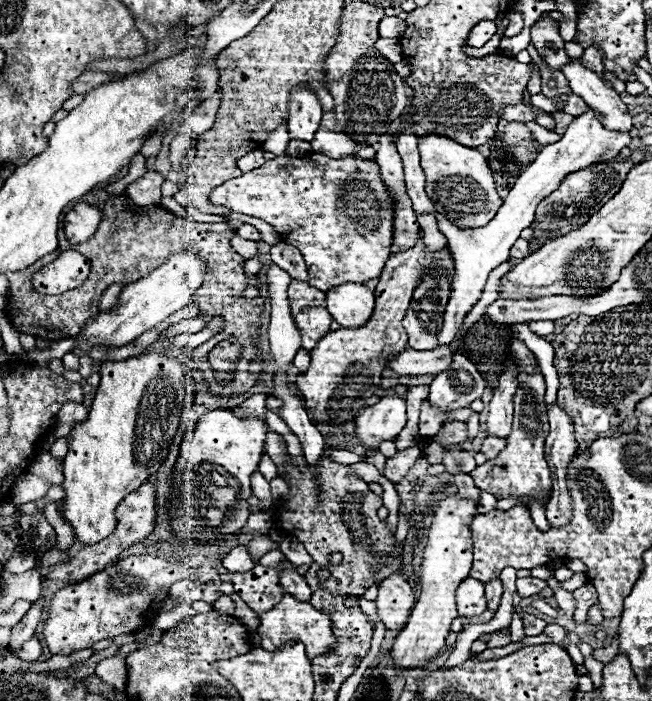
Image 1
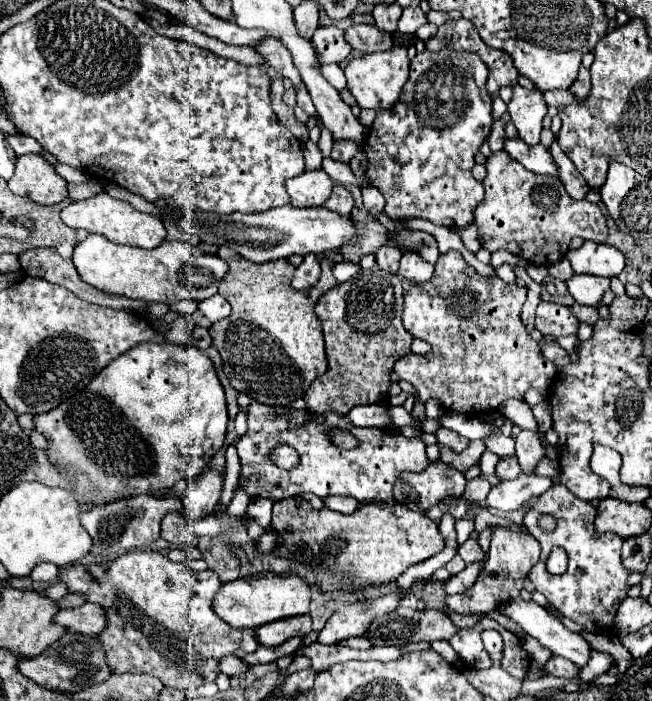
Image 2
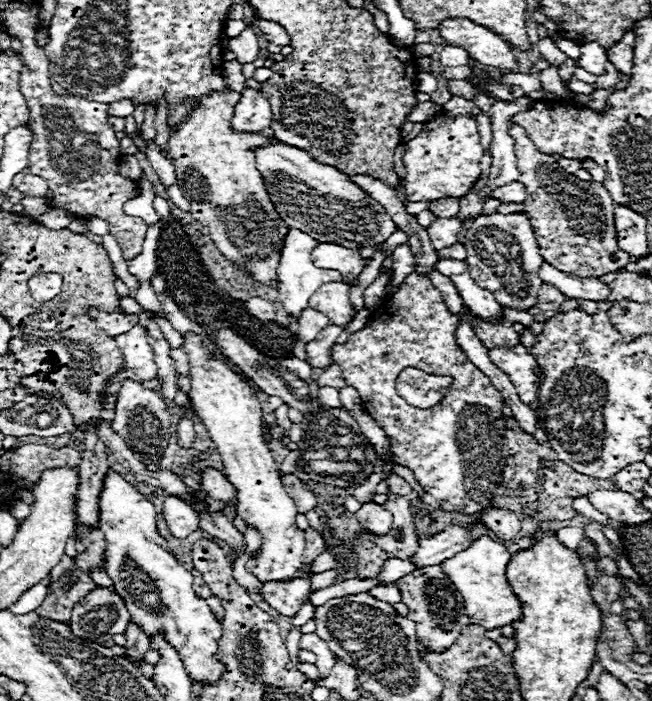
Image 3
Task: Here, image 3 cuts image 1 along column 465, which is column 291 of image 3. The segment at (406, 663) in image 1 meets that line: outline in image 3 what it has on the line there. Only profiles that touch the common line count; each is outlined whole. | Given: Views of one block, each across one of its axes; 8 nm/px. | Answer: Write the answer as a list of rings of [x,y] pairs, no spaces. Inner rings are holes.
[[[188,334],[186,336],[186,344],[182,346],[182,350],[190,356],[190,380],[192,380],[192,390],[190,390],[190,402],[200,418],[200,422],[208,428],[210,438],[216,442],[216,448],[222,456],[222,464],[224,464],[224,474],[228,478],[228,482],[236,488],[236,512],[238,516],[250,526],[256,528],[262,534],[262,546],[256,552],[254,558],[248,560],[246,570],[250,574],[254,574],[262,584],[264,582],[284,582],[284,580],[292,580],[296,576],[300,576],[300,568],[302,568],[302,558],[304,558],[304,532],[298,530],[296,526],[296,504],[294,500],[286,494],[282,482],[280,482],[280,472],[276,470],[276,462],[272,452],[266,446],[264,440],[264,414],[260,408],[258,398],[250,392],[248,384],[244,384],[244,380],[240,380],[240,376],[228,366],[224,364],[218,356],[208,358],[208,350],[202,346],[202,338],[196,334]]]

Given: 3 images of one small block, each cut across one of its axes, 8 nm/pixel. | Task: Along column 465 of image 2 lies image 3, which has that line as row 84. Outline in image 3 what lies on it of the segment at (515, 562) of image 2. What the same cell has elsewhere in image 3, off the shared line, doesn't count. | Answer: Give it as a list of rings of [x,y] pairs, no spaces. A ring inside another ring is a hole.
[[[608,62],[608,64],[606,64],[606,70],[596,78],[594,88],[596,88],[596,90],[608,90],[608,88],[612,88],[618,80],[620,80],[620,72],[616,70],[616,66],[614,66],[612,62]]]

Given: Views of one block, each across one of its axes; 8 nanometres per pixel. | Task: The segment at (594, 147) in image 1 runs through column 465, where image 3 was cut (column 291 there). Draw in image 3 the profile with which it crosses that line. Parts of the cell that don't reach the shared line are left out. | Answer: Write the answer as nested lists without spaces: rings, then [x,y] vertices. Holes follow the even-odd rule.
[[[292,228],[286,236],[286,244],[284,244],[284,252],[282,252],[282,258],[280,258],[280,268],[278,268],[278,274],[280,274],[280,280],[278,280],[278,292],[280,292],[280,302],[286,310],[288,316],[292,318],[300,318],[302,310],[308,308],[308,300],[310,296],[316,292],[316,288],[324,282],[346,282],[350,286],[356,286],[358,284],[358,278],[354,278],[352,282],[342,276],[340,272],[328,272],[324,268],[316,268],[314,262],[310,260],[310,252],[312,248],[316,246],[316,240],[312,236],[308,236],[306,232],[302,230],[296,230]]]

